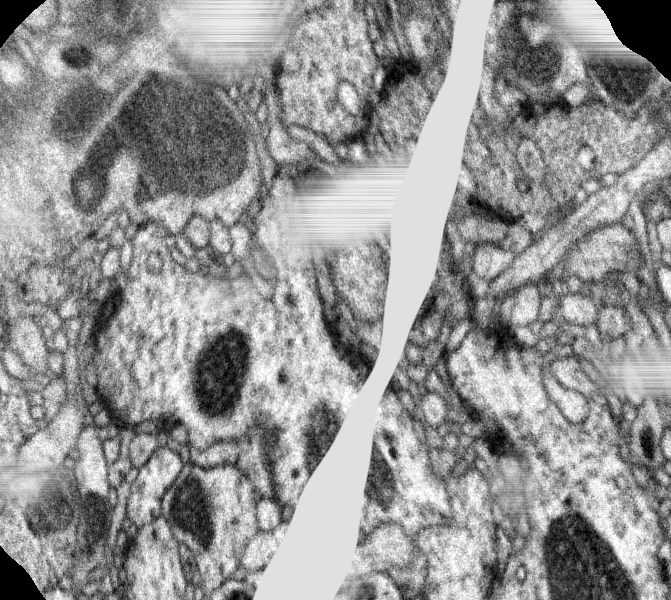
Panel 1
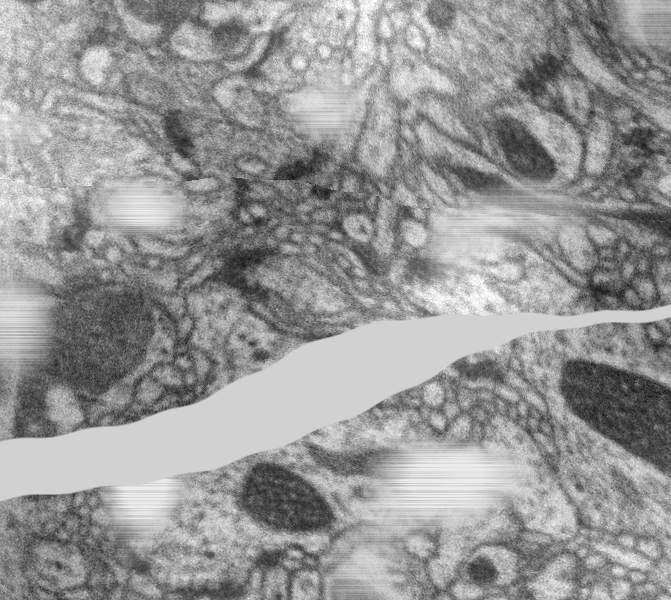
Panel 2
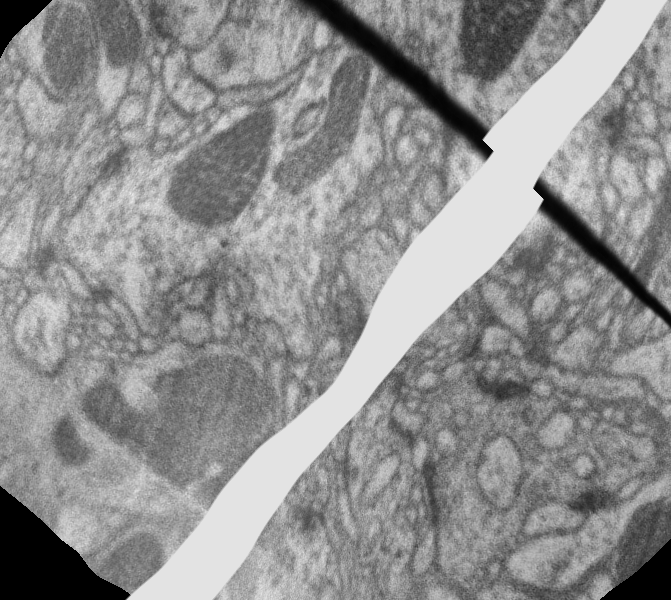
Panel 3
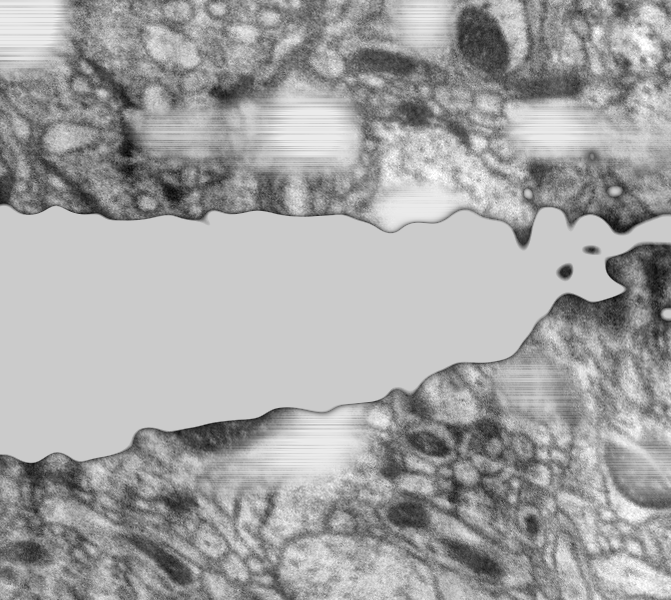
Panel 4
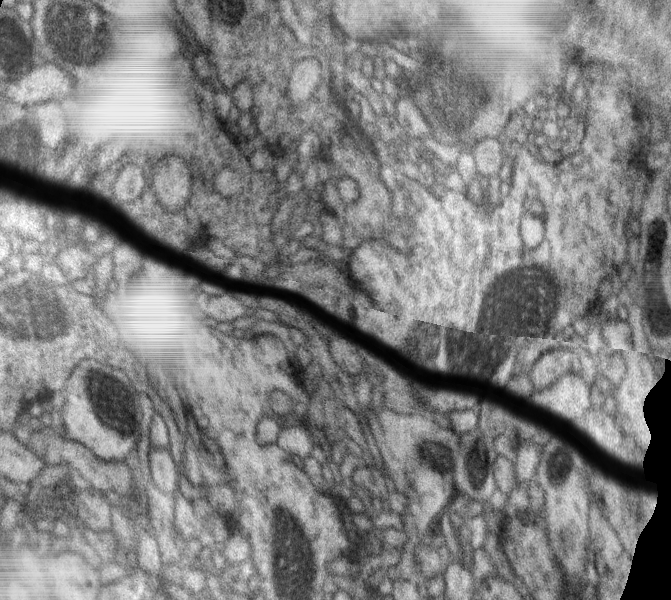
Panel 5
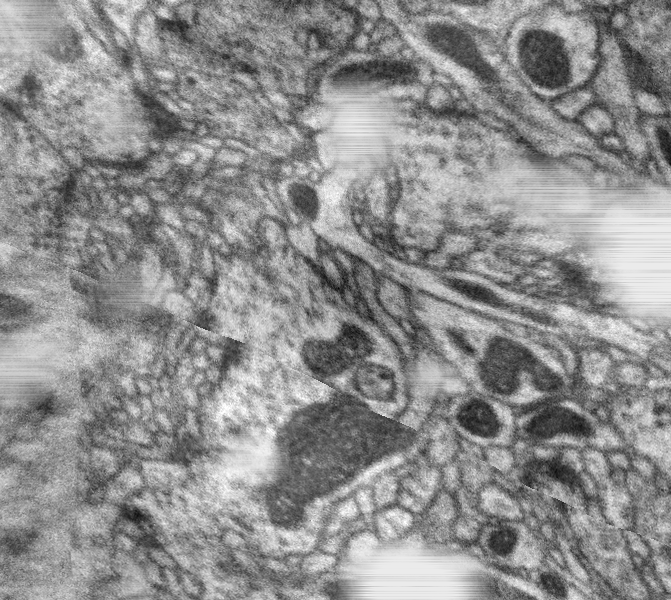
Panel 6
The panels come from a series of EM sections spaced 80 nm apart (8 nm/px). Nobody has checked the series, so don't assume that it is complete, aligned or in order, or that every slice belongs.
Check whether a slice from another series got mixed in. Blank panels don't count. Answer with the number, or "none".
none

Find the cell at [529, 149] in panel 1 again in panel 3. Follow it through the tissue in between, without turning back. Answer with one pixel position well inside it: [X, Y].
[556, 432]

